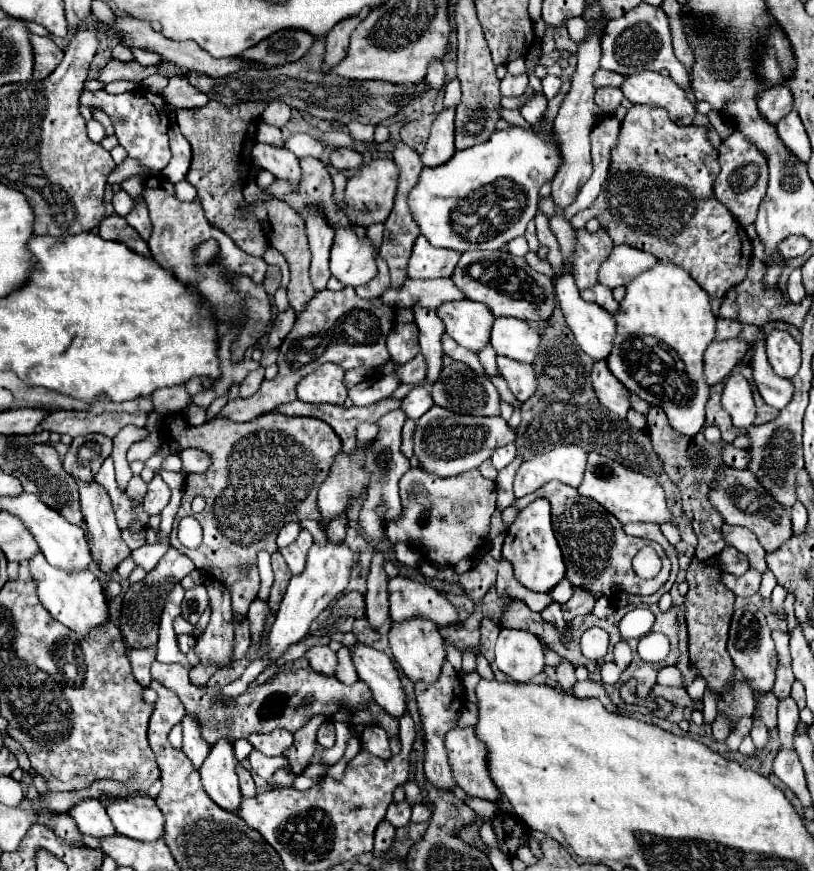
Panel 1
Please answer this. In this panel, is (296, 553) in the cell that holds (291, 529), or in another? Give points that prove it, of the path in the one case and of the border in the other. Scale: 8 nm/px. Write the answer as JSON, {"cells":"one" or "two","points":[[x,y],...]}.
{"cells":"two","points":[[279,549],[283,549],[284,547],[288,547],[288,545],[291,545],[298,538],[301,529]]}

